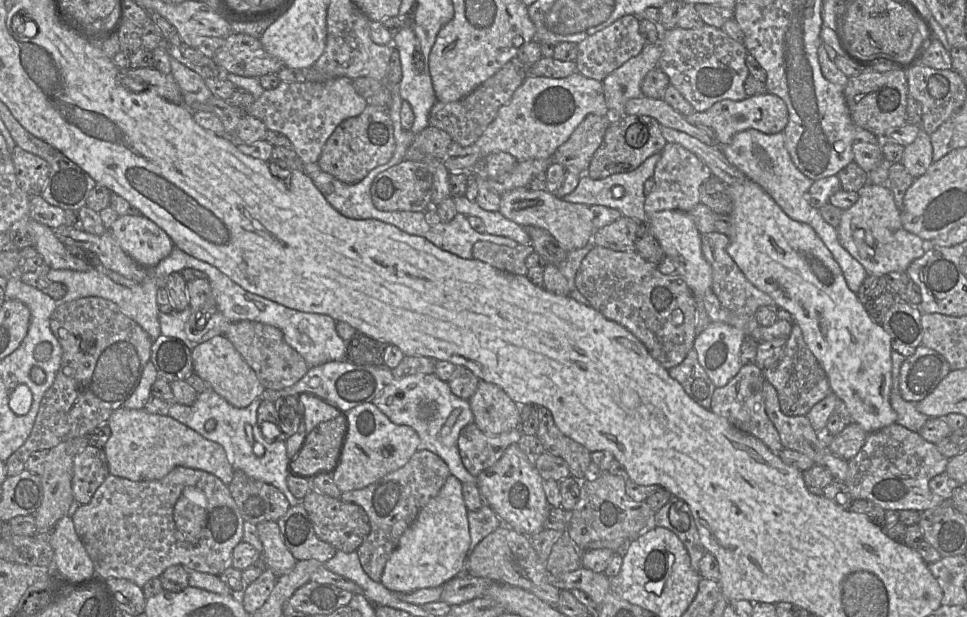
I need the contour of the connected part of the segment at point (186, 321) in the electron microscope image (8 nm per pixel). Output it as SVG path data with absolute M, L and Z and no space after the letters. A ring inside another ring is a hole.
M189 306L182 311L173 311L169 314L160 312L161 334L182 340L190 350L216 335L222 335L220 328L214 327L212 330L207 331L207 329L204 329L205 326L199 329L199 331L203 330L202 333L193 335L190 331L190 315L191 308Z

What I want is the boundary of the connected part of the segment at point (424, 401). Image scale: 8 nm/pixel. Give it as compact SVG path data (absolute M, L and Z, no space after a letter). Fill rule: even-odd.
M413 374L403 378L394 378L392 382L377 395L372 403L396 425L407 425L414 429L420 438L417 451L427 450L438 455L448 466L450 474L462 484L476 484L476 477L464 467L459 449L458 438L461 430L474 421L473 412L468 400L461 399L453 394L448 382L440 380L433 374ZM459 409L460 414L452 426L449 434L442 437L440 432L446 420L453 412Z

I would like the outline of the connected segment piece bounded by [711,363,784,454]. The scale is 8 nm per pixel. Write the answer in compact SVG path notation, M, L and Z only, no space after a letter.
M755 363L742 365L739 372L723 387L716 387L711 401L711 411L726 418L738 429L761 440L773 453L784 448L779 433L766 412L763 385L764 371Z

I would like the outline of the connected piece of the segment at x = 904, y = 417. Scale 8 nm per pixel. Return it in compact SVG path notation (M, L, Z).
M892 350L892 386L890 393L890 403L892 408L897 413L897 424L900 424L907 429L919 432L924 424L929 419L928 416L919 412L916 408L916 403L906 401L900 393L900 368L906 359L902 354Z

